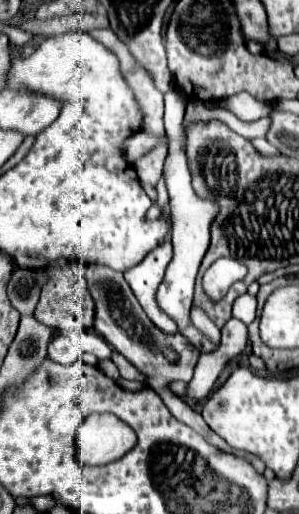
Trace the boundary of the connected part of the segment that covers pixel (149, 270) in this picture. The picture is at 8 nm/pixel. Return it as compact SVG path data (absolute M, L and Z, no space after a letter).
M166 238L138 266L124 272L124 278L130 284L140 306L144 308L146 316L164 334L176 334L178 332L176 324L166 314L162 314L162 310L156 306L156 288L160 286L170 260L172 260L172 244L170 244L170 238Z

